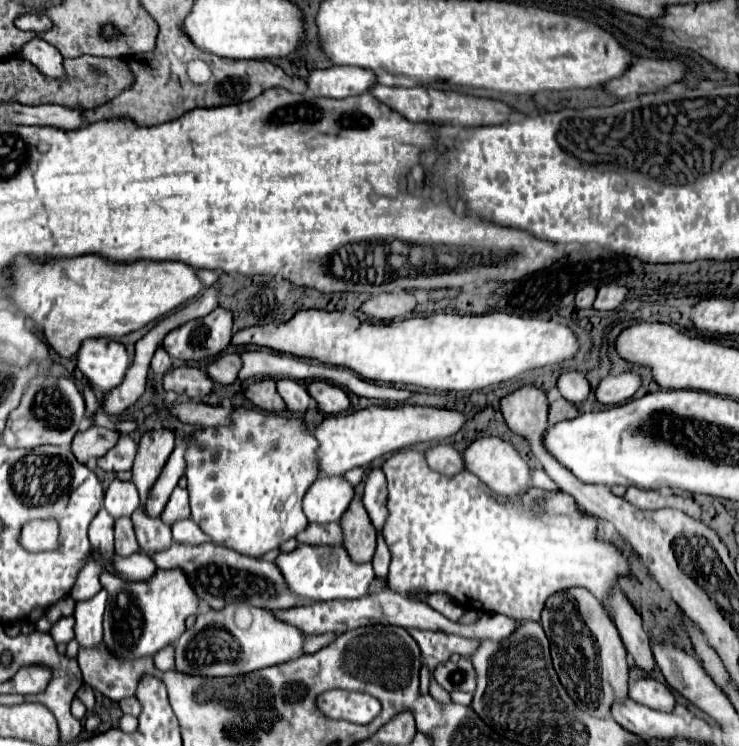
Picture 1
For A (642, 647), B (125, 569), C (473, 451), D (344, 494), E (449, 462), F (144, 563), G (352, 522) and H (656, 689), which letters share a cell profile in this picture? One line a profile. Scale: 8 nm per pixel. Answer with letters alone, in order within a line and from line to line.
A
B F
C
D
E
G
H

